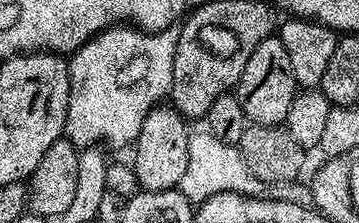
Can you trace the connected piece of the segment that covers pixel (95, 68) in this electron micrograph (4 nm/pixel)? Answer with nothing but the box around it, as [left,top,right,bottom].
[64,24,179,148]

